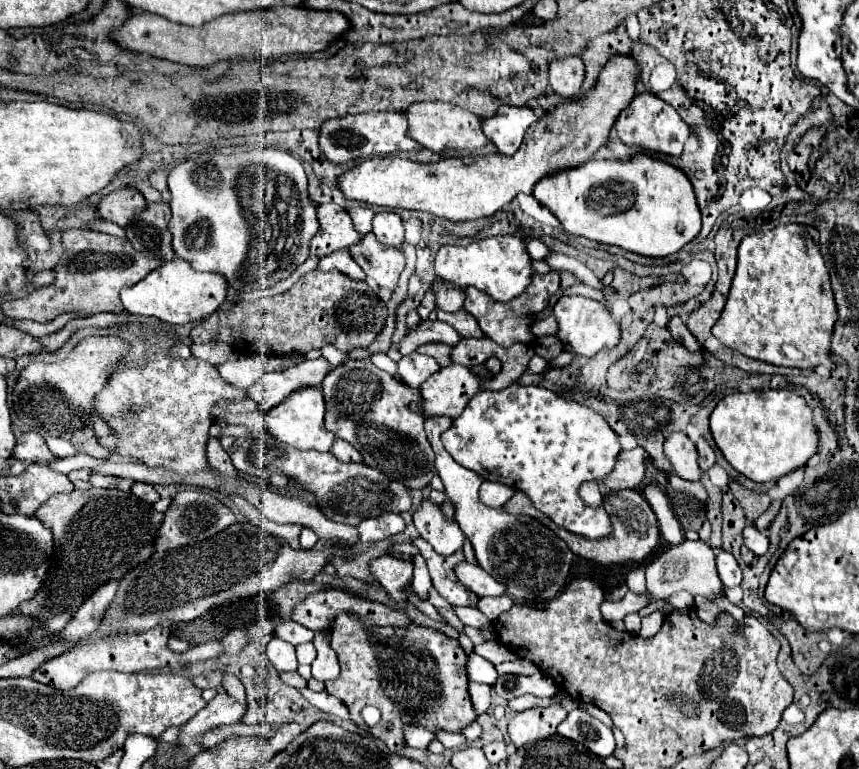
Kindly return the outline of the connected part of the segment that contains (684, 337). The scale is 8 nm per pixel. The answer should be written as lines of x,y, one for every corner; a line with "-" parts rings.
673,316
673,318
669,320
667,328
669,328
671,336
673,336
677,342
681,342
683,346
689,346
689,350
699,350
699,348
701,348
701,344
693,338
693,334
691,334
689,328
681,322
679,316

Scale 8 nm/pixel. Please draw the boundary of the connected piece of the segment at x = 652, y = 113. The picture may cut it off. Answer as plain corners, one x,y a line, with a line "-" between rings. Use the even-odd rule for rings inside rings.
649,92
635,94
635,98
627,106
627,110
623,110
623,114
619,114
619,118
615,122
615,132
629,146
641,146
641,148
663,152
669,156
681,156
683,146
691,134
689,126
681,120
677,110
671,104
667,104
665,100
661,100

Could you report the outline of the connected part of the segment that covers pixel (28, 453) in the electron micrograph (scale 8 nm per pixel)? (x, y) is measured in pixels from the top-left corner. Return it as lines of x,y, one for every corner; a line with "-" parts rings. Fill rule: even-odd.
23,432
21,436
17,436
13,458
33,464
33,462
41,462
41,460
53,460
55,456
49,452
49,448
39,432

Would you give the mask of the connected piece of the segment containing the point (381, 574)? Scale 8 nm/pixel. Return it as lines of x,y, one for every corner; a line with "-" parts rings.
385,554
385,556
371,560
369,570
375,576
375,580
387,590
387,594
391,598
395,598
399,604
407,600
403,594
403,588
409,586
411,578
413,578
411,560
403,560
403,558

